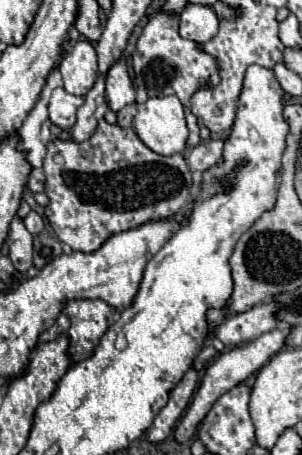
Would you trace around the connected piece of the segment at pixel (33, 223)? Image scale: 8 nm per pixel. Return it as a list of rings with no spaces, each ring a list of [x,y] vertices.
[[[30,212],[22,222],[24,222],[26,230],[28,230],[28,232],[32,232],[32,234],[38,234],[38,232],[42,232],[42,230],[44,230],[44,220],[42,220],[36,212]]]

